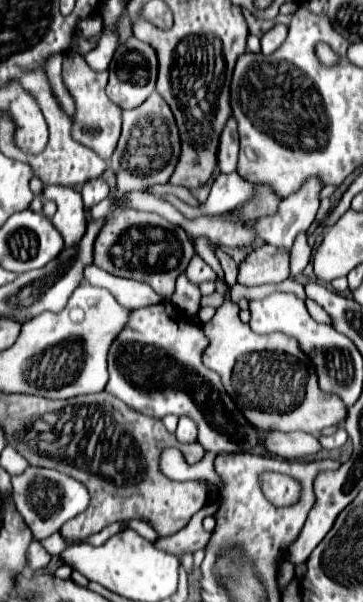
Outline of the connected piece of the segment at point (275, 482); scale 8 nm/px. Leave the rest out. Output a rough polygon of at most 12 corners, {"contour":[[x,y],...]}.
{"contour":[[279,473],[263,475],[263,491],[275,505],[293,505],[299,483]]}

